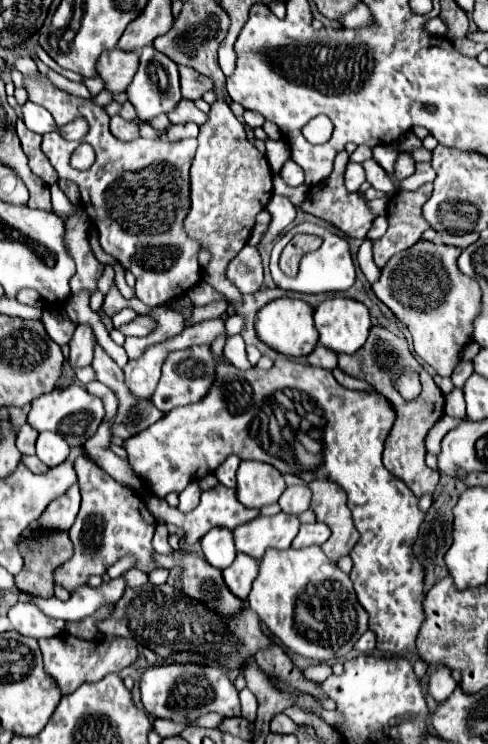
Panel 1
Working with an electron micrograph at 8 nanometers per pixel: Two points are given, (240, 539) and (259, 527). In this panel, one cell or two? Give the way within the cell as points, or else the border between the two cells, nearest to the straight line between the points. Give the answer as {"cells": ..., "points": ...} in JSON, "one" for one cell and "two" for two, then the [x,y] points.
{"cells":"one","points":[[253,543]]}

